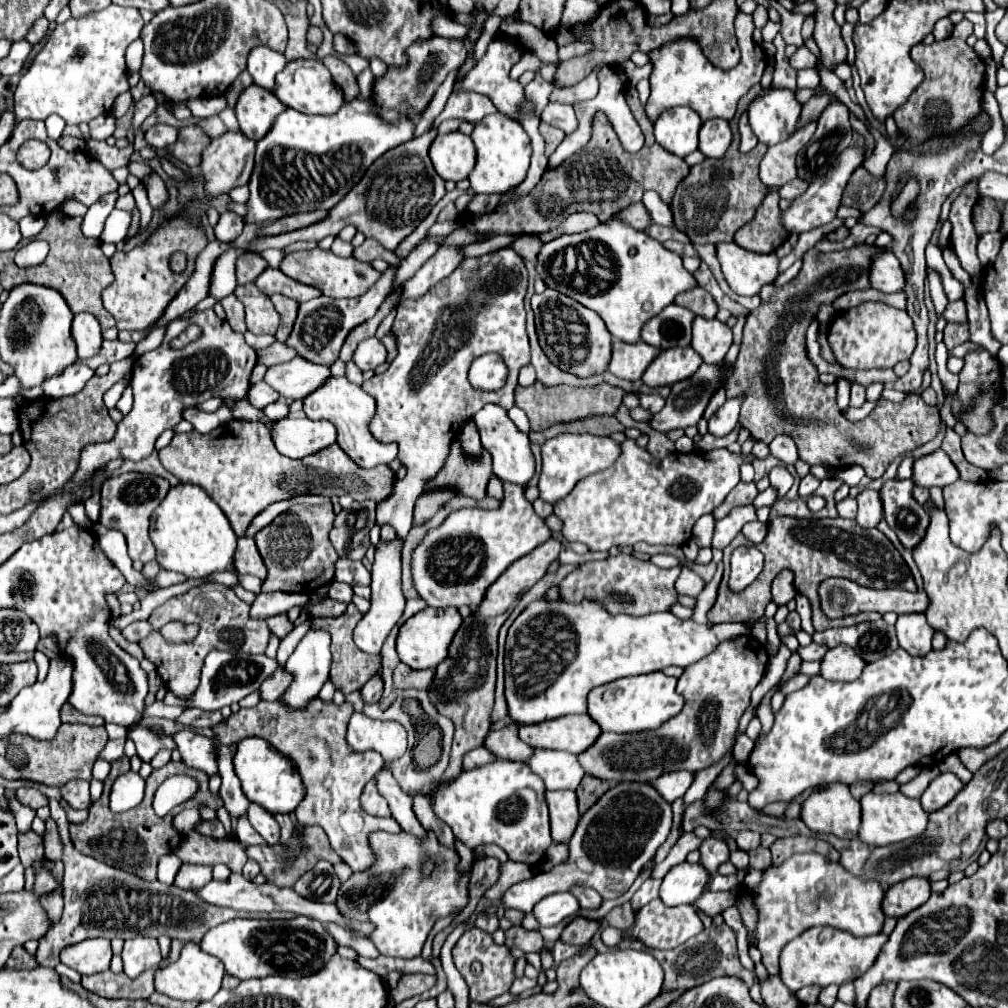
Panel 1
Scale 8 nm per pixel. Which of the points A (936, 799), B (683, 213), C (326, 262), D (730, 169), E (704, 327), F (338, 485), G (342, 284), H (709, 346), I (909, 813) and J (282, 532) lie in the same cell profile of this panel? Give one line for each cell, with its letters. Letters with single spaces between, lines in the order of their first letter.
A
B D
C G
E H
F
I
J

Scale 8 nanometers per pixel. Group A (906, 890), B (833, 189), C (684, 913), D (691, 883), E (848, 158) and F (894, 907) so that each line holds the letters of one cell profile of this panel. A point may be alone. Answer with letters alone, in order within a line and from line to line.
A F
B E
C
D

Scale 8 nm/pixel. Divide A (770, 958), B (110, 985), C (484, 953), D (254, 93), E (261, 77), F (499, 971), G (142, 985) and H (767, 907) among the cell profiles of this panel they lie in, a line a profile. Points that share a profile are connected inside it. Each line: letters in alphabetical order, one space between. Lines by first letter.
A H
B G
C F
D
E

